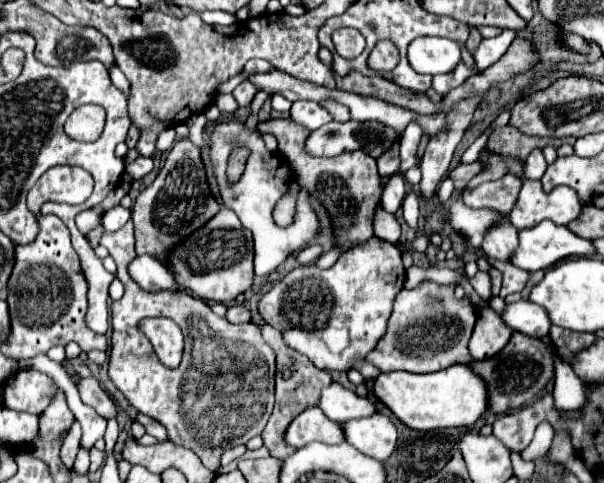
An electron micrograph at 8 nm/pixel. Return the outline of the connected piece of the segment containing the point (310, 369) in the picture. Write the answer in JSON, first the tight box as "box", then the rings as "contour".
{"box":[261,325,333,459],"contour":[[[261,325],[261,335],[267,343],[271,343],[271,347],[275,349],[277,353],[277,385],[275,385],[275,409],[273,409],[273,415],[265,427],[265,431],[261,433],[263,437],[263,445],[269,449],[269,453],[277,459],[285,459],[287,455],[293,455],[295,453],[295,447],[291,447],[287,441],[285,441],[285,431],[289,427],[289,421],[295,419],[295,415],[303,413],[307,407],[313,407],[319,403],[319,395],[321,395],[321,389],[323,387],[329,387],[333,383],[329,371],[323,371],[323,369],[315,369],[313,363],[297,353],[297,351],[291,351],[291,347],[287,347],[287,343],[283,343],[283,333],[277,331],[275,327],[271,325]]]}

